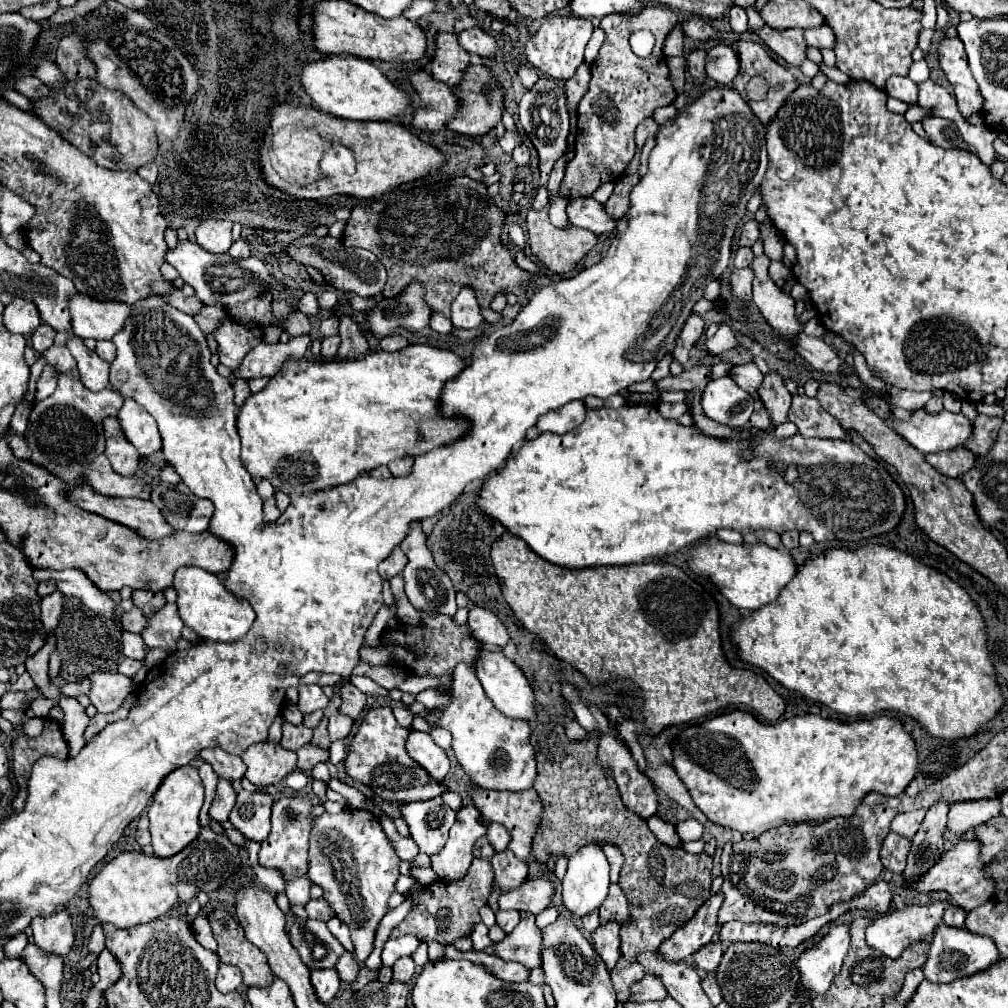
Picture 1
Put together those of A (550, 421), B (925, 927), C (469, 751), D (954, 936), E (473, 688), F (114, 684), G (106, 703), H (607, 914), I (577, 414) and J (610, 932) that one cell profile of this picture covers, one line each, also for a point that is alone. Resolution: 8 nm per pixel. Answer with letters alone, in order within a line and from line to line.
A I
B
C E
D
F G
H
J

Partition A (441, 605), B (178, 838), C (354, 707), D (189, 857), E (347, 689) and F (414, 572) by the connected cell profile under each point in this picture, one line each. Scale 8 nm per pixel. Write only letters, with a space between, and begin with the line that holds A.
A F
B
C E
D

